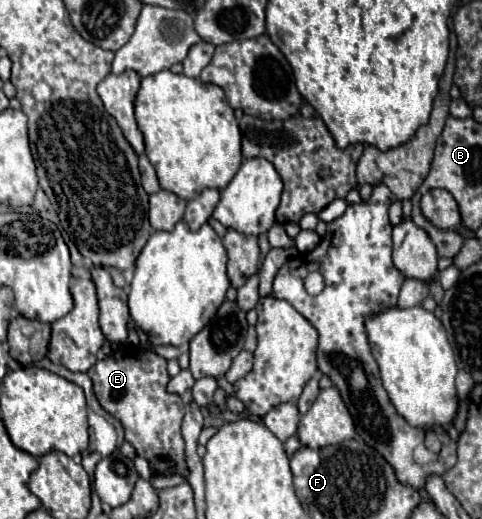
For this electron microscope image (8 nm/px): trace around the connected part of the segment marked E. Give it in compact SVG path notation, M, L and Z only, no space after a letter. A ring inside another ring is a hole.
M122 346L116 352L112 352L112 356L96 362L94 368L90 368L88 376L92 378L94 394L96 394L98 402L102 400L100 406L106 412L110 412L114 418L120 420L120 424L124 428L124 438L136 448L138 456L142 456L150 462L152 472L160 474L160 476L180 474L180 476L188 478L190 470L188 470L186 454L184 454L184 438L180 434L180 426L182 426L182 418L184 418L184 402L178 394L170 394L166 389L168 380L170 380L167 372L167 361L156 356L150 350Z

